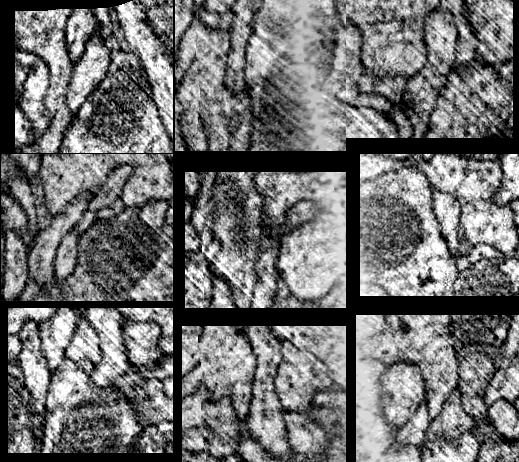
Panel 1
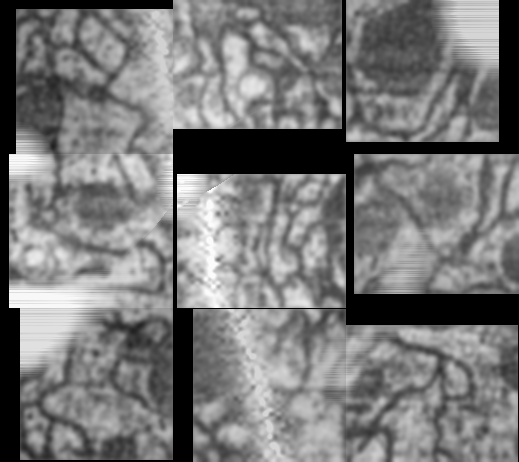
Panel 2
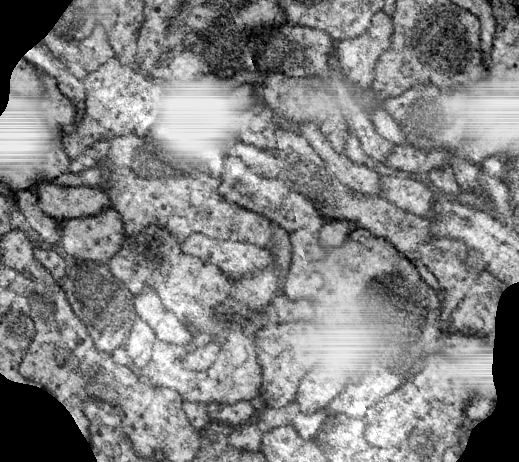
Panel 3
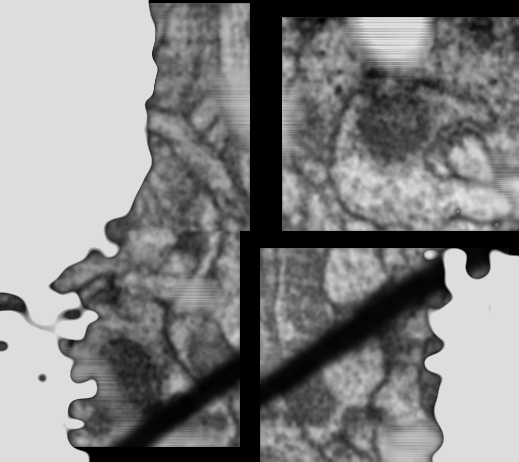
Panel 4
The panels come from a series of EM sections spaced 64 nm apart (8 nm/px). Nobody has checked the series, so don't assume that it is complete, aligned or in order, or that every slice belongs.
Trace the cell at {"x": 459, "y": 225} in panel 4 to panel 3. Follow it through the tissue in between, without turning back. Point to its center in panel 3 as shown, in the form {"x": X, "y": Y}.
{"x": 288, "y": 352}

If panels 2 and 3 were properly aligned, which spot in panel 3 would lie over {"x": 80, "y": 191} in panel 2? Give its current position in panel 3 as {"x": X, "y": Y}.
{"x": 201, "y": 307}

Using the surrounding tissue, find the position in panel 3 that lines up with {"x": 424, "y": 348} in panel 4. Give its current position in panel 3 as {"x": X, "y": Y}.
{"x": 126, "y": 283}

